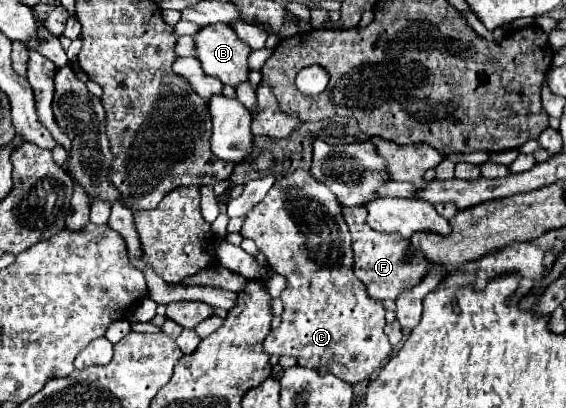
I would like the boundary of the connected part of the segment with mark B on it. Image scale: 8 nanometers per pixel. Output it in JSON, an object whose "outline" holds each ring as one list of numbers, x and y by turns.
{"outline":[[207,25,197,33,195,43,197,59,207,75,231,87,249,79,251,47,243,43,233,29,227,29,227,25]]}

